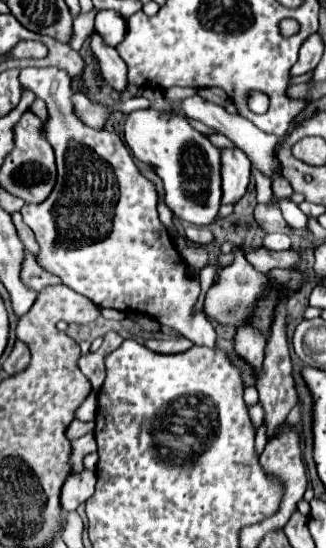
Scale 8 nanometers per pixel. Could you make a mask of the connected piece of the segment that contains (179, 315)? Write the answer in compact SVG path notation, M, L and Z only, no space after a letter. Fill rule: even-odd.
M27 67L21 69L19 81L25 89L33 91L47 105L45 135L55 151L57 179L49 197L35 205L23 205L23 221L35 233L39 243L37 263L57 275L63 285L71 287L79 295L91 299L97 307L111 307L117 311L141 311L151 315L165 327L175 329L179 335L191 339L195 345L215 345L215 329L203 319L203 313L195 311L195 303L201 295L199 277L187 271L187 263L175 249L171 235L157 215L157 191L133 163L131 153L117 133L87 127L73 109L73 89L67 73L55 67Z

